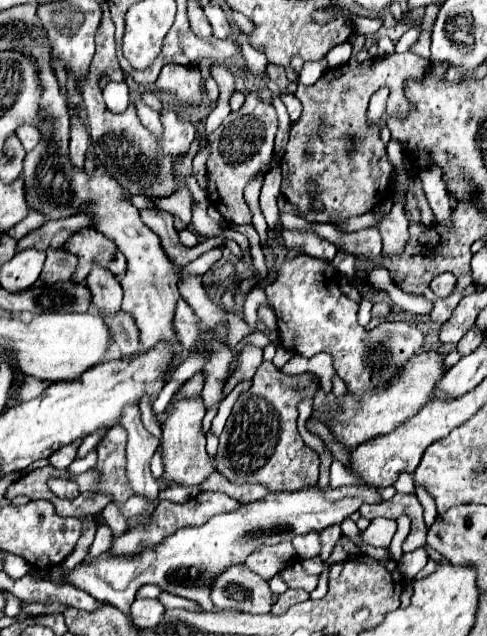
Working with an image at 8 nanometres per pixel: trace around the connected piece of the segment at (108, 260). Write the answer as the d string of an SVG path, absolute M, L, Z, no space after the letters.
M83 228L75 232L63 244L63 248L69 254L75 254L79 260L71 276L73 282L83 282L95 264L113 272L115 276L121 276L125 270L125 256L117 250L117 246L109 238L101 236L93 228Z

